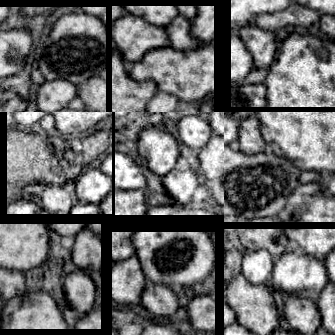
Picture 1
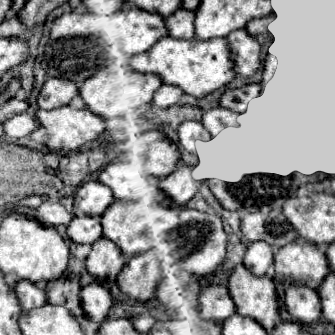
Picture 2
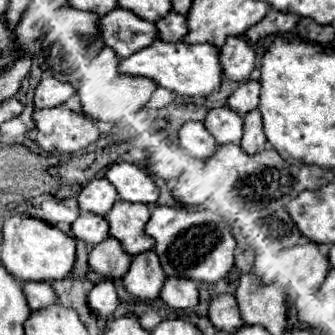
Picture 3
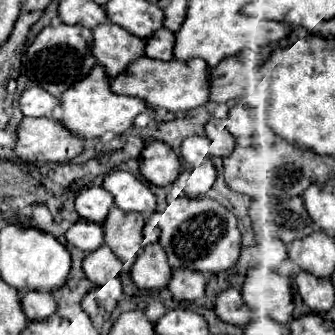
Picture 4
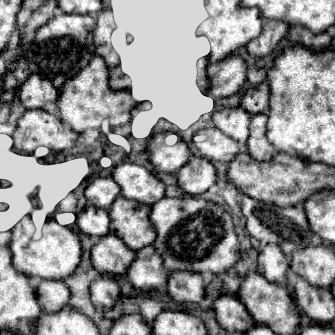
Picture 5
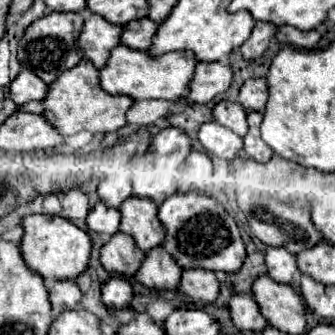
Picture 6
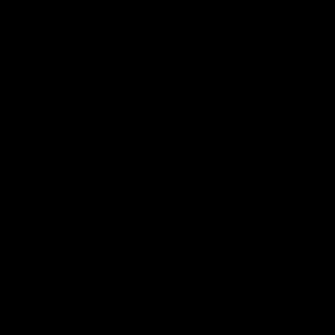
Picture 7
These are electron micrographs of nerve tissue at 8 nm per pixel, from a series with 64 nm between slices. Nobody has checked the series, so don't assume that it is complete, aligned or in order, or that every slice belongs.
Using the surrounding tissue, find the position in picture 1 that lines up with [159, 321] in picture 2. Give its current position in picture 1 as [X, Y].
[148, 325]

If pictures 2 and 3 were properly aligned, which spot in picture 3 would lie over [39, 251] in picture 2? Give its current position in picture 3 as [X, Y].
[41, 250]

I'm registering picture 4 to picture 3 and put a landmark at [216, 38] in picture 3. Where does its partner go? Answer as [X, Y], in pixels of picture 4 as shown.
[213, 53]

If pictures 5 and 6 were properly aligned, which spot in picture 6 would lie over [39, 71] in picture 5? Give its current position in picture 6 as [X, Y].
[34, 68]

